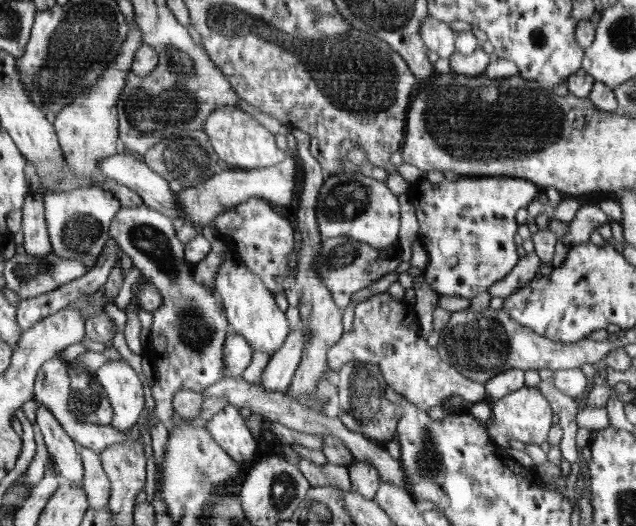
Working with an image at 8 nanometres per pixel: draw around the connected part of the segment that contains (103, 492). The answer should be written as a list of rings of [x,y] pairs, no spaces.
[[[87,447],[80,449],[82,455],[85,479],[83,485],[85,491],[90,491],[89,508],[98,509],[109,504],[111,484],[103,471],[99,454]]]

